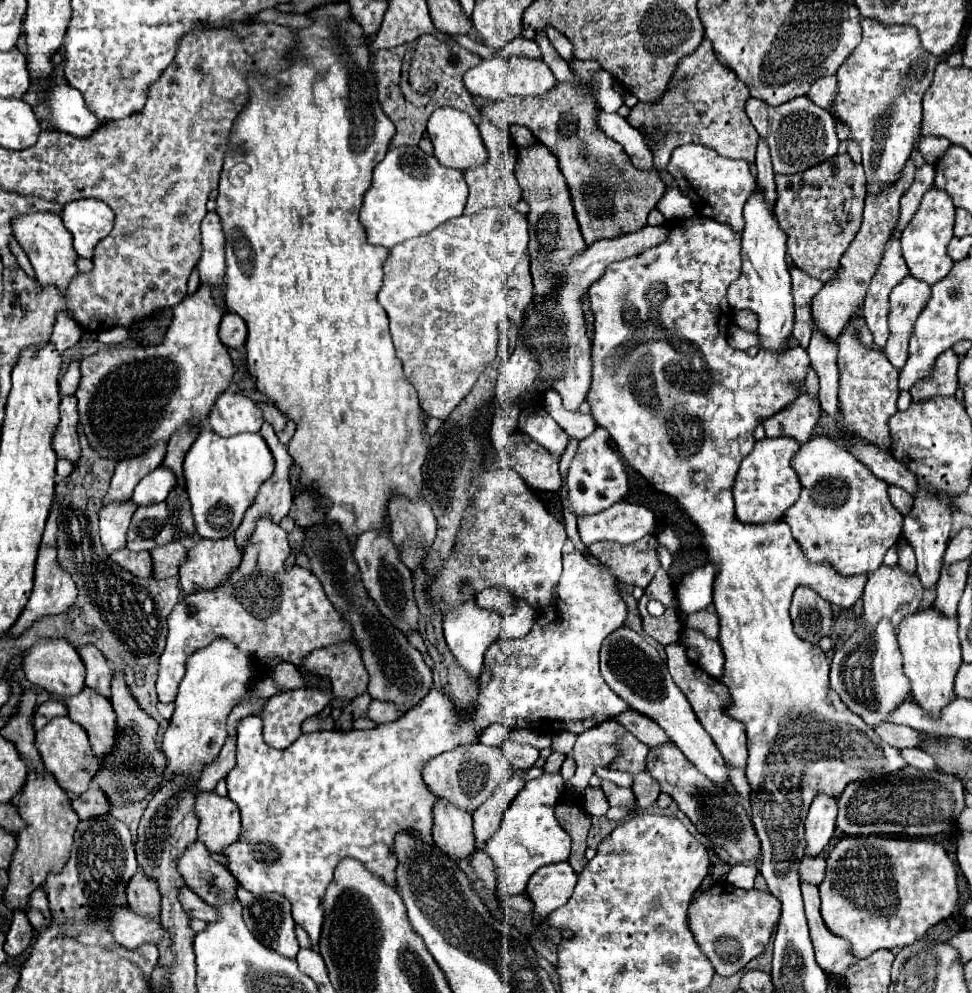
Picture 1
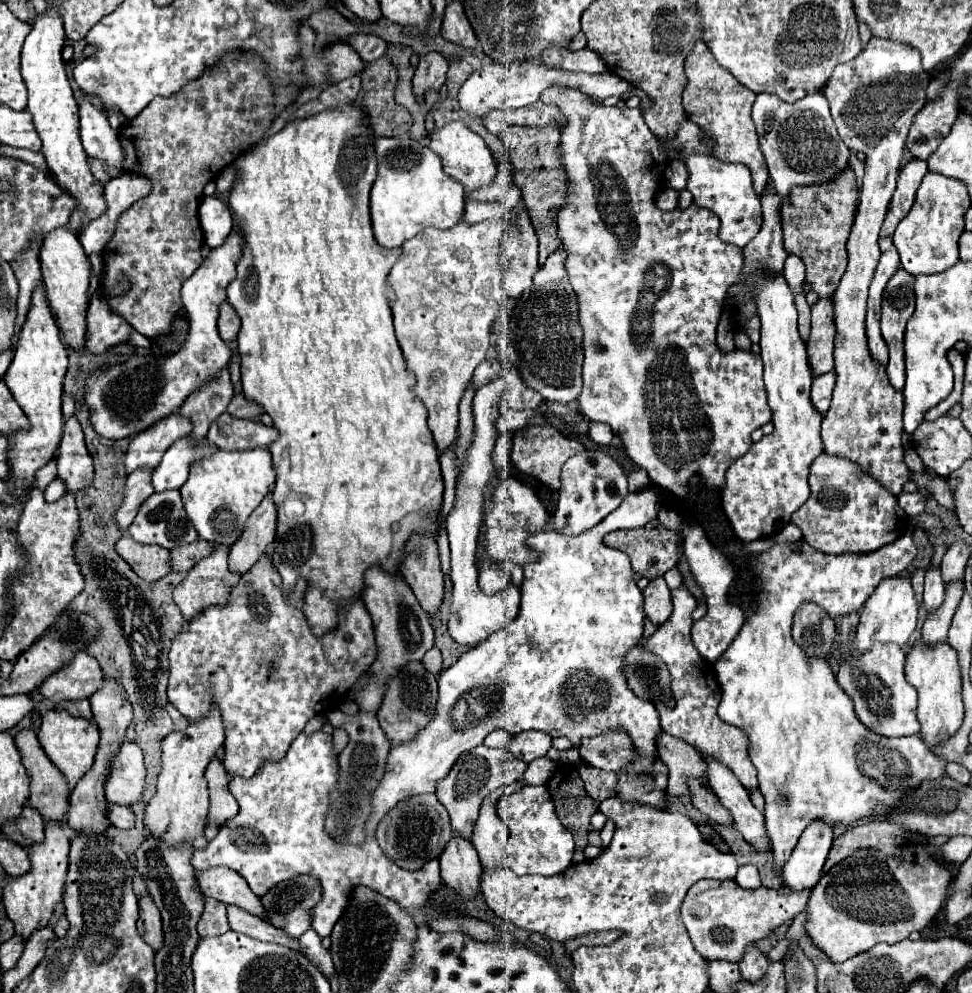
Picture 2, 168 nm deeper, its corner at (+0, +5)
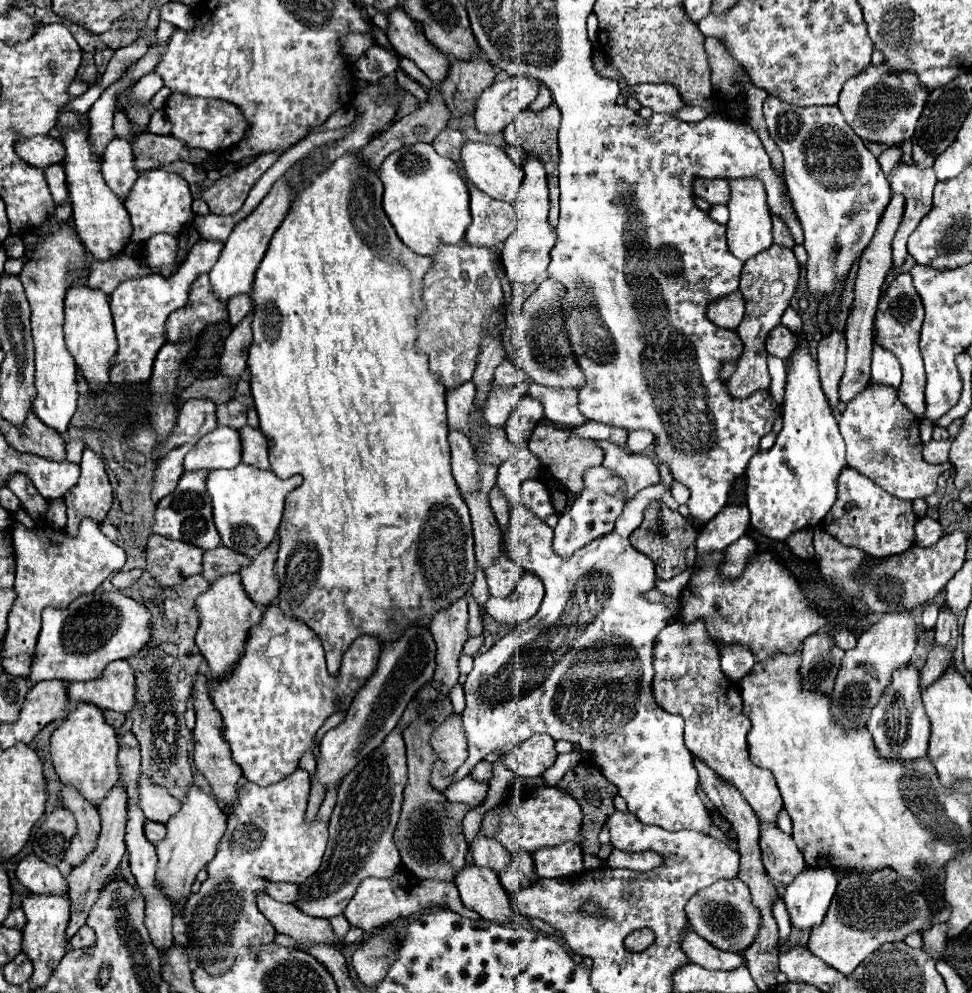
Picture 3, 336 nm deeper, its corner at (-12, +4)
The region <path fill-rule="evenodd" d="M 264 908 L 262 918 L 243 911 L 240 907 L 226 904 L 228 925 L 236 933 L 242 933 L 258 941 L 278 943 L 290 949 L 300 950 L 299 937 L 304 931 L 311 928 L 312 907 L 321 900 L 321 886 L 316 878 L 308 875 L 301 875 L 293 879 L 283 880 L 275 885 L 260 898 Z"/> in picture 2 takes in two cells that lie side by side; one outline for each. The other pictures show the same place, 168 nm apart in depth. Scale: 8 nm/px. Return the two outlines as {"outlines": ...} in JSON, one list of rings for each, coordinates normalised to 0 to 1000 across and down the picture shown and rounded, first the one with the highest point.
{"outlines":[[[[310,881],[301,885],[291,886],[283,891],[267,904],[272,914],[272,927],[278,930],[301,946],[307,946],[313,938],[320,935],[321,913],[330,906],[330,892],[325,884]]],[[[233,910],[233,920],[235,932],[243,940],[249,940],[265,948],[286,950],[298,956],[309,957],[307,946],[301,946],[294,942],[292,938],[280,934],[272,924],[258,921],[255,917],[250,917],[247,913]]]]}

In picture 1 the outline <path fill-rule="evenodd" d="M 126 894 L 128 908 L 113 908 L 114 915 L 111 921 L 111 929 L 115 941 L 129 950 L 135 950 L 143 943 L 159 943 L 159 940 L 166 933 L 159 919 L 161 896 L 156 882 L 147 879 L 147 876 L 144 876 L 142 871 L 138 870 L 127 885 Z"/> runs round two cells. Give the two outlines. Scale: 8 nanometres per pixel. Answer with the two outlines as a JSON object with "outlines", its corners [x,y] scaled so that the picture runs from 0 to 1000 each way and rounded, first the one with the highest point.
{"outlines":[[[[142,876],[135,884],[130,895],[132,911],[136,918],[146,924],[163,925],[165,923],[166,902],[160,888]]],[[[117,913],[114,927],[116,944],[121,951],[133,957],[139,957],[147,950],[162,951],[168,945],[170,937],[166,926],[146,924],[132,914]]]]}

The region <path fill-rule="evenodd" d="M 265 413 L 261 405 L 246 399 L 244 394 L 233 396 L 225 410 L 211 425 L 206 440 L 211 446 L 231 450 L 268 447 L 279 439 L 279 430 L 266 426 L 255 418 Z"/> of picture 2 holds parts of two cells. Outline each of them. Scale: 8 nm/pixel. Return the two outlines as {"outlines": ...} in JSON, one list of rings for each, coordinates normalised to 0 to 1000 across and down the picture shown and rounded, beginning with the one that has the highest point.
{"outlines":[[[[251,397],[241,398],[239,406],[236,406],[233,414],[237,418],[251,422],[262,422],[273,416],[269,408],[261,403],[253,402]]],[[[231,413],[217,428],[212,443],[217,449],[238,453],[276,450],[287,442],[287,433],[263,422],[246,421]]]]}

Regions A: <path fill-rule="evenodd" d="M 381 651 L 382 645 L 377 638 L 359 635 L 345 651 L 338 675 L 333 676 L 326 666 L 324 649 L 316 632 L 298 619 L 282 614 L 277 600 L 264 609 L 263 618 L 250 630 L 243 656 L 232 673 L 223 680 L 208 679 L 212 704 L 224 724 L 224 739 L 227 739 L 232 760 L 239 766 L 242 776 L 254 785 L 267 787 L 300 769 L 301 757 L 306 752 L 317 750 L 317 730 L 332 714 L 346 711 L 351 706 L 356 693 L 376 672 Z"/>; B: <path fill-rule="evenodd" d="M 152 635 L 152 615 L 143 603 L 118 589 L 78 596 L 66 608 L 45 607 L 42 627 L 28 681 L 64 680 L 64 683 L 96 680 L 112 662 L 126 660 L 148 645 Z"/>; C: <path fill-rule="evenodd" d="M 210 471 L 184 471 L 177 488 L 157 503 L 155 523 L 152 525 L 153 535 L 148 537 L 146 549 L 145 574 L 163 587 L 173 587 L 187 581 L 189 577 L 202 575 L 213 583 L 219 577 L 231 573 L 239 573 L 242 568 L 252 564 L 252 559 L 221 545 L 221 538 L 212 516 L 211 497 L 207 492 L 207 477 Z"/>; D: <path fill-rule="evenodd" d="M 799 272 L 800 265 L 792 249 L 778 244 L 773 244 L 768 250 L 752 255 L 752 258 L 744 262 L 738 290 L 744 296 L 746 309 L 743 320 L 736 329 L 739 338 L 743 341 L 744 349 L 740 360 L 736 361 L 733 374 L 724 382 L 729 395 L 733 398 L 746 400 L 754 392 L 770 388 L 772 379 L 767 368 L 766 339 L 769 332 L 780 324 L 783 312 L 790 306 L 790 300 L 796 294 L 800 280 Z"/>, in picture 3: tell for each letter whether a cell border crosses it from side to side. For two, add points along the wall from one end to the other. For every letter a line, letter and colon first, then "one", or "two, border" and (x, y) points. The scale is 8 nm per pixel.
A: one
B: one
C: two, border (153, 533), (193, 543), (204, 550), (214, 548), (220, 544)
D: one

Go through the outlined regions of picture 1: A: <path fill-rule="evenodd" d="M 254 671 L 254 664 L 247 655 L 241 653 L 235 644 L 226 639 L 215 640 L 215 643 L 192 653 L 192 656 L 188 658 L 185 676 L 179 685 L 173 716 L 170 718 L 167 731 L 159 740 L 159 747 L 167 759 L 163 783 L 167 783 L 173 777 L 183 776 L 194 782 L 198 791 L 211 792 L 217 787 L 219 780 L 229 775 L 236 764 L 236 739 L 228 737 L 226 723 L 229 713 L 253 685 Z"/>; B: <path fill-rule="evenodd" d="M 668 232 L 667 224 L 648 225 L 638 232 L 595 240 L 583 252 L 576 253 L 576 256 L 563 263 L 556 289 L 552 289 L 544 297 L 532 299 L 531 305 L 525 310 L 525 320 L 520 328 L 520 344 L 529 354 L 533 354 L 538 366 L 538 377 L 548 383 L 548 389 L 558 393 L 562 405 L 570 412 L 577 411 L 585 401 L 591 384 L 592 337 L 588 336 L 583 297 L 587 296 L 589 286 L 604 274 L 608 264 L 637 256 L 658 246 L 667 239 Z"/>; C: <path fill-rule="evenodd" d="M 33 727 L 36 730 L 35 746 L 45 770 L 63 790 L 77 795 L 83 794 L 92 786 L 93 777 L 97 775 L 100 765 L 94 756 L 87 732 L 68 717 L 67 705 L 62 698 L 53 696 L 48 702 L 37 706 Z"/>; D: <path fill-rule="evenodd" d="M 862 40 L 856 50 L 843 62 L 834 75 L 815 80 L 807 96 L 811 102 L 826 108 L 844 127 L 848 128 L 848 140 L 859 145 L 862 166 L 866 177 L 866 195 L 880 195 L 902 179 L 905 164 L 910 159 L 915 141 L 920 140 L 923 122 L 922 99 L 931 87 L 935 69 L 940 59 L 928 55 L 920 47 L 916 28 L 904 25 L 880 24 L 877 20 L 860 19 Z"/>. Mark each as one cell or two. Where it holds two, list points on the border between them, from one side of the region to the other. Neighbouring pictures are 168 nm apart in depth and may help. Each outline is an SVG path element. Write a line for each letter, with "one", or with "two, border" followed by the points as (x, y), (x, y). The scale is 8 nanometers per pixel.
A: two, border (228, 737), (218, 755), (202, 770), (197, 785)
B: one
C: two, border (67, 716), (55, 716), (36, 731)
D: two, border (834, 75), (837, 80), (836, 92), (831, 101), (830, 110)

